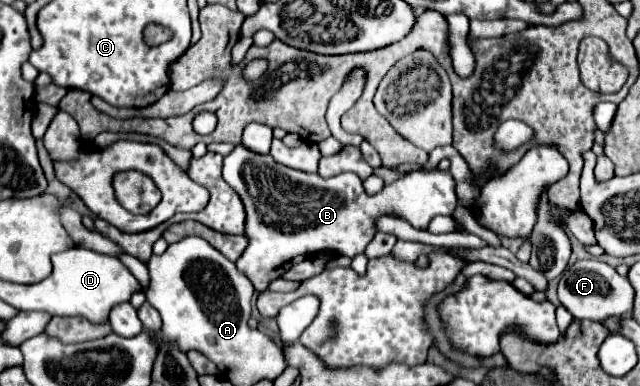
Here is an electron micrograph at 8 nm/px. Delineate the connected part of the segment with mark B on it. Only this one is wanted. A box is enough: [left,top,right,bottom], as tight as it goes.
[223,145,457,291]

